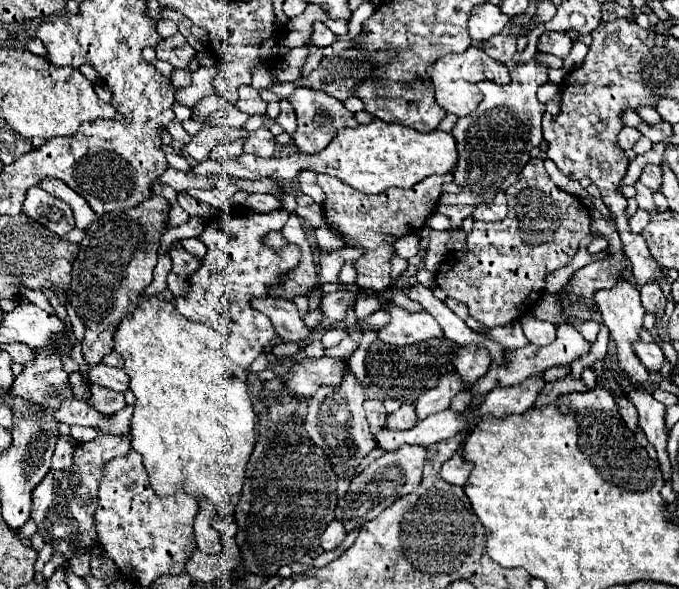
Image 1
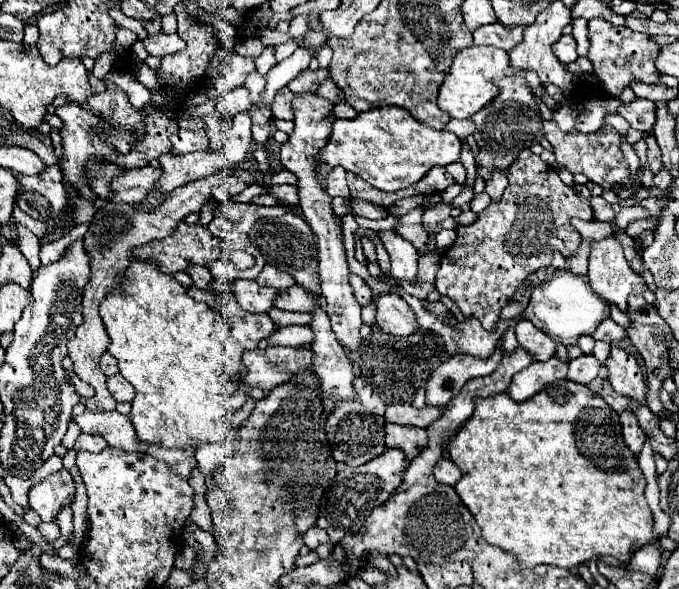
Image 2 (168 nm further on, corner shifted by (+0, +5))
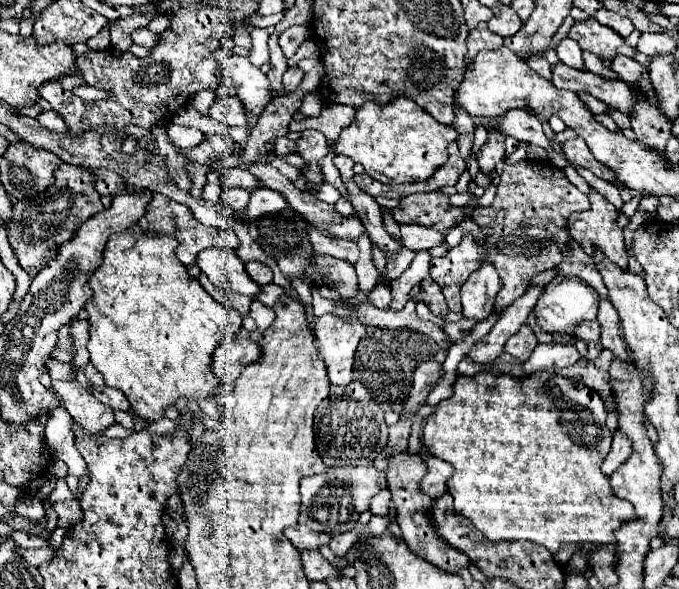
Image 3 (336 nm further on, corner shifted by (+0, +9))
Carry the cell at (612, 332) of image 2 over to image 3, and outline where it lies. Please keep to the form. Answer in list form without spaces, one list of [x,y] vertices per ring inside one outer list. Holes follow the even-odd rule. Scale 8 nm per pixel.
[[[581,322],[581,326],[577,326],[573,336],[579,340],[585,340],[585,342],[591,342],[591,340],[595,342],[595,340],[599,340],[599,332],[601,332],[601,328],[597,322]]]

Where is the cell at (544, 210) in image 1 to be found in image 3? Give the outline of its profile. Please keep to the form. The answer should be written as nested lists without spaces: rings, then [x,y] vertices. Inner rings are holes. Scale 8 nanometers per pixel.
[[[501,160],[495,172],[499,174],[501,182],[497,186],[493,204],[487,208],[475,208],[471,216],[481,226],[481,230],[489,234],[487,242],[477,244],[471,238],[471,234],[465,234],[459,246],[451,248],[441,258],[431,258],[429,262],[429,276],[441,286],[441,292],[451,312],[461,312],[459,288],[465,282],[465,278],[469,278],[469,274],[479,268],[483,260],[493,262],[501,276],[503,288],[497,294],[495,310],[497,312],[505,310],[505,306],[509,306],[513,300],[525,294],[535,274],[551,270],[563,260],[563,250],[567,250],[569,244],[567,216],[589,208],[587,194],[579,192],[565,178],[563,170],[559,170],[551,162],[521,160],[519,164],[513,166]],[[549,234],[555,236],[557,244],[547,240]]]

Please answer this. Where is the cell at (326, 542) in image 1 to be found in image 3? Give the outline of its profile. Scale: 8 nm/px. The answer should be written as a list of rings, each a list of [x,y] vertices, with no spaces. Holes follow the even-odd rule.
[[[291,526],[291,528],[285,528],[283,530],[285,538],[299,550],[319,550],[323,544],[329,544],[329,534],[319,534],[319,532],[313,532],[311,528],[307,526]]]

